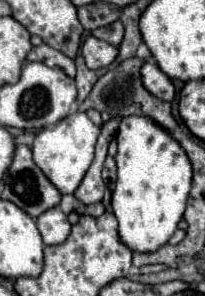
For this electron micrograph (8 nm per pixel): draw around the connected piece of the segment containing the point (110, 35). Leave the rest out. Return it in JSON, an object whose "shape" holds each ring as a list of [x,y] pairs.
{"shape":[[[114,22],[114,24],[110,24],[110,26],[104,26],[104,28],[94,30],[92,36],[100,38],[100,40],[112,44],[112,46],[120,46],[120,42],[122,42],[122,38],[124,38],[124,26],[122,26],[122,22]]]}

